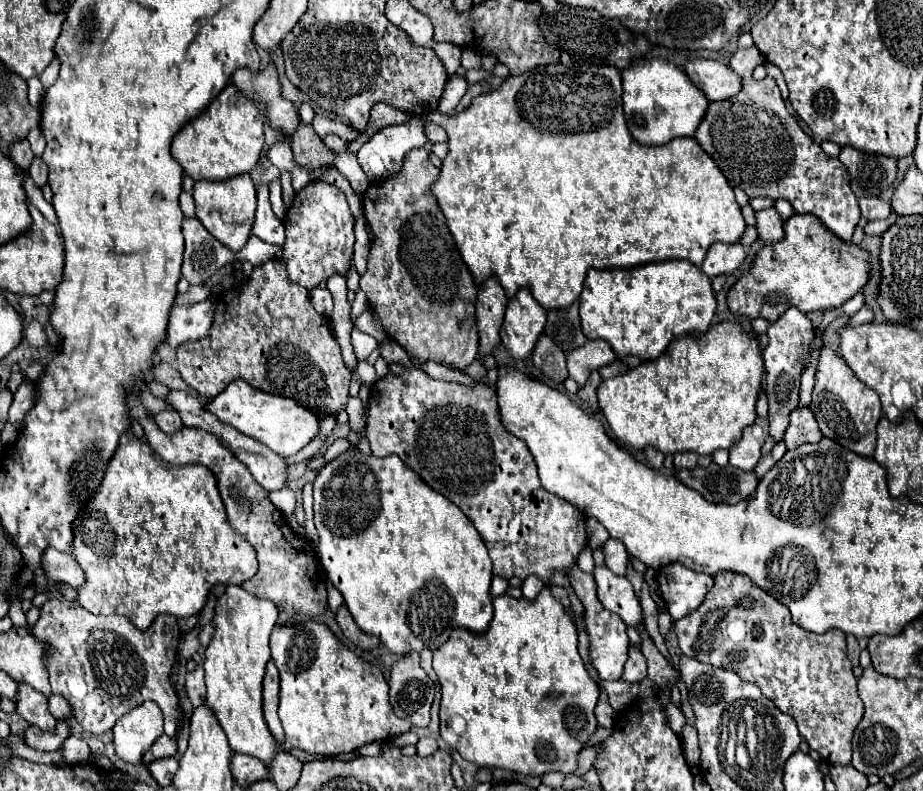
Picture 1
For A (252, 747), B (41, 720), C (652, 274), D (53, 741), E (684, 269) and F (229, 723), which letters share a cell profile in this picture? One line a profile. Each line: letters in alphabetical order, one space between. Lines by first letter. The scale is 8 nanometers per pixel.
A F
B
C E
D

